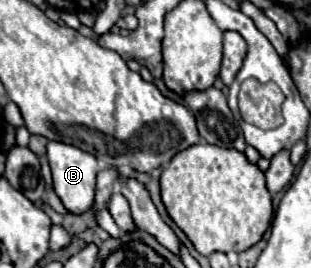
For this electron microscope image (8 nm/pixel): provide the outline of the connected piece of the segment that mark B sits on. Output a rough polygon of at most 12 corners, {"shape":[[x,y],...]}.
{"shape":[[47,143],[53,189],[71,213],[93,205],[97,159]]}

